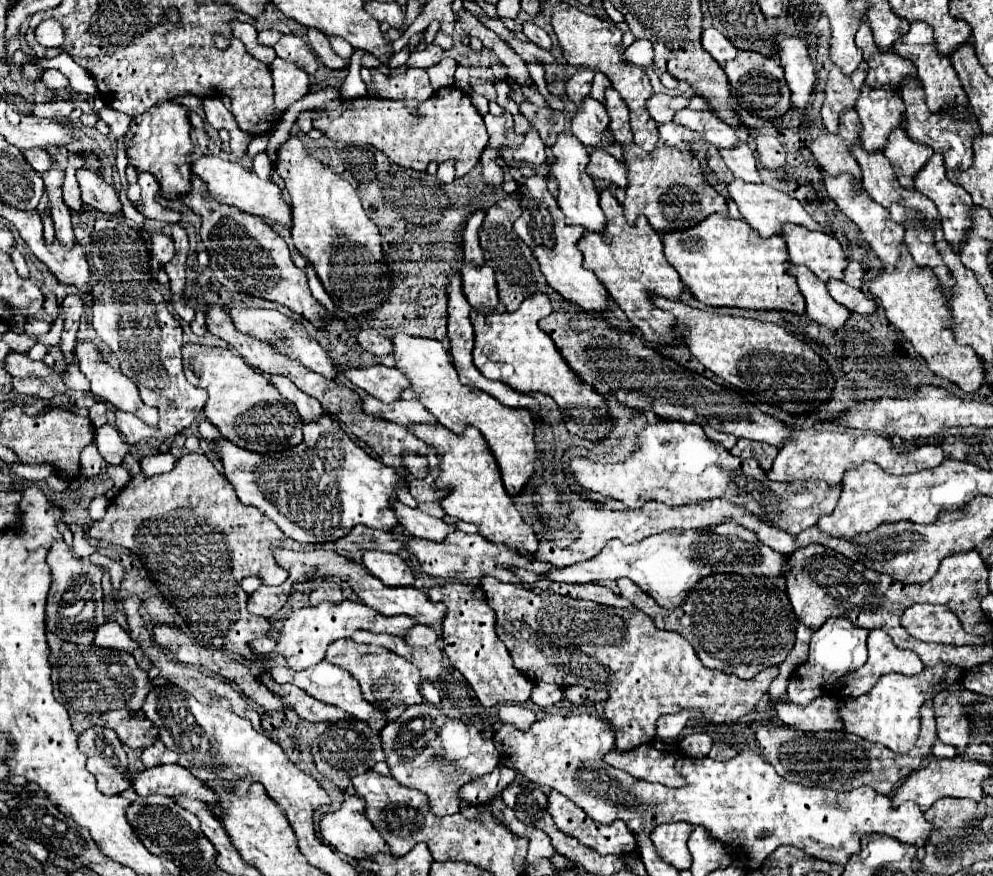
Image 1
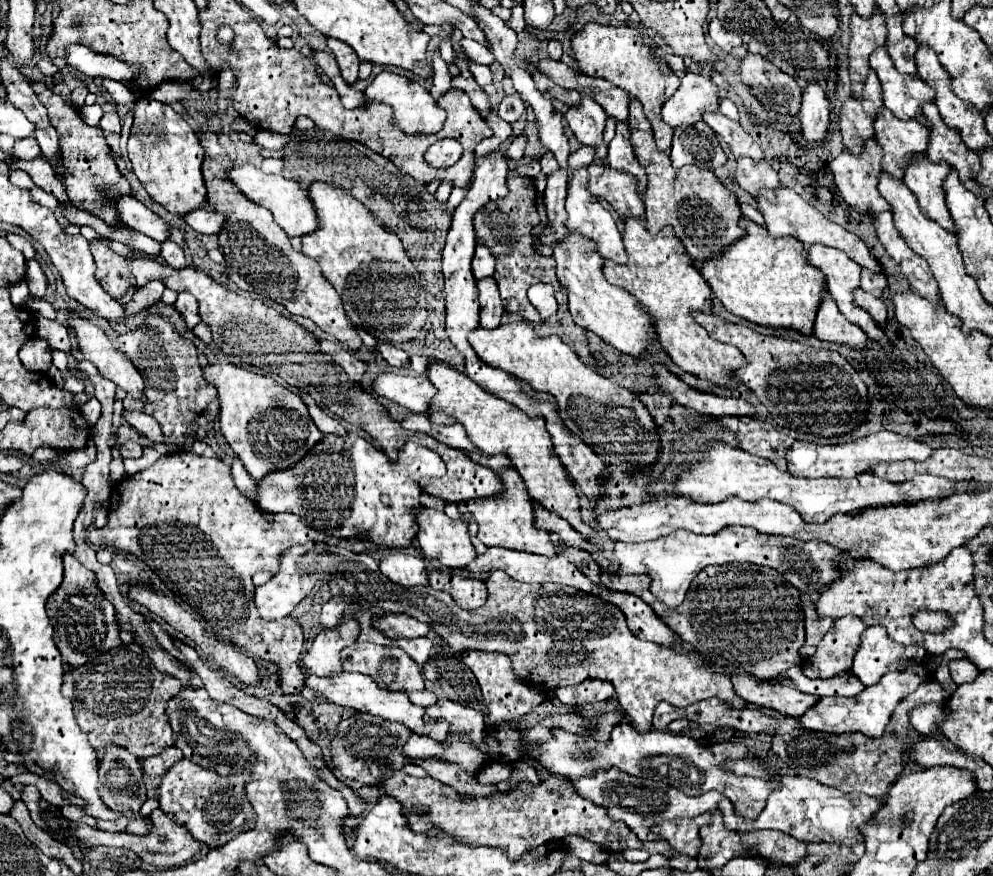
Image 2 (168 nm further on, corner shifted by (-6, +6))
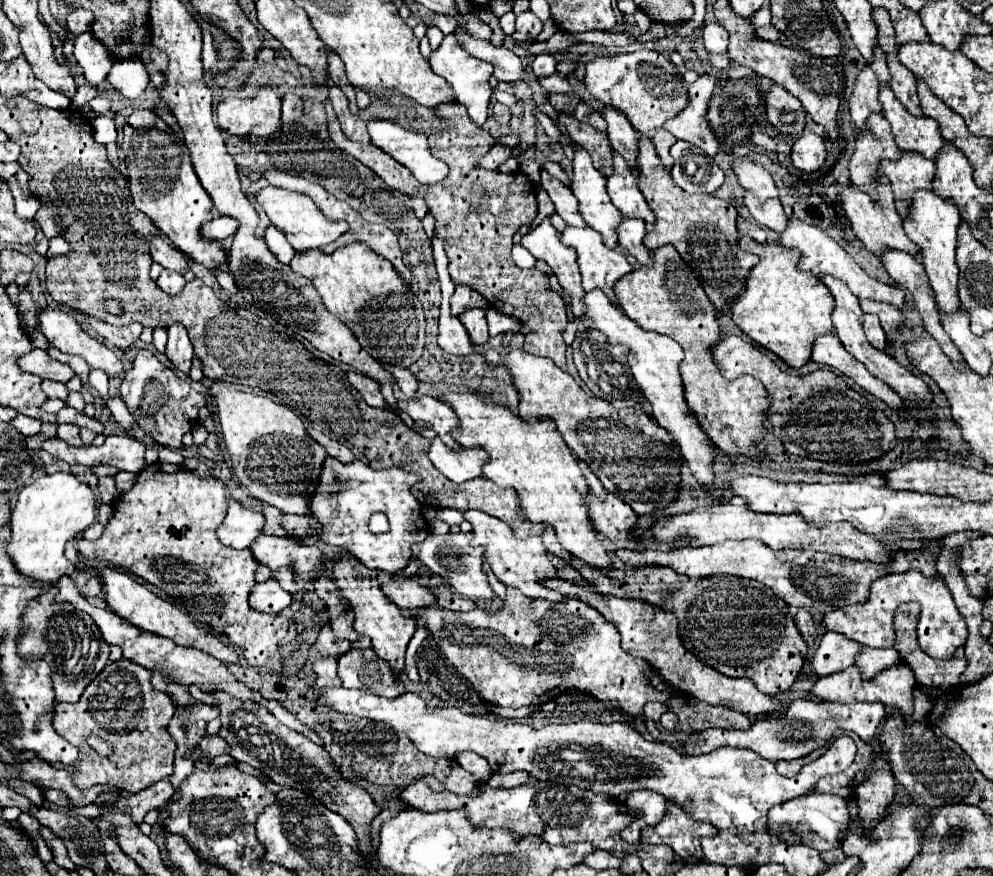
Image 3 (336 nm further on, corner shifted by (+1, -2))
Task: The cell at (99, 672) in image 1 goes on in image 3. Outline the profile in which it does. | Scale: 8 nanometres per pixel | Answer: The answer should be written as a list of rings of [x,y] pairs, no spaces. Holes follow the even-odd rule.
[[[122,658],[118,662],[110,662],[100,672],[100,678],[90,684],[90,690],[82,694],[78,704],[56,704],[54,728],[80,750],[80,756],[74,762],[76,772],[80,772],[74,776],[80,790],[110,782],[126,792],[138,792],[174,772],[176,742],[168,734],[168,722],[172,716],[174,702],[170,696],[150,688],[150,670]],[[90,734],[112,742],[114,754],[110,758],[94,754],[94,750],[86,744]]]

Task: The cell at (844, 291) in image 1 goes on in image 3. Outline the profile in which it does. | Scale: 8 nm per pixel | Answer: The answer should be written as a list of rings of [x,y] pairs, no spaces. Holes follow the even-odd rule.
[[[864,314],[864,332],[866,332],[866,338],[868,342],[878,348],[880,352],[886,352],[888,350],[888,338],[880,326],[880,320],[876,314]]]

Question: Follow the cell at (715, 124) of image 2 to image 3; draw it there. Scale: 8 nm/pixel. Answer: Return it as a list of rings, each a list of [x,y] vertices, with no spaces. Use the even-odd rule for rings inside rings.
[[[738,156],[738,158],[734,158],[732,166],[734,166],[734,172],[736,172],[740,184],[746,190],[750,190],[760,202],[766,202],[770,198],[778,198],[778,190],[774,186],[770,172],[766,172],[758,164],[752,164],[752,158]]]

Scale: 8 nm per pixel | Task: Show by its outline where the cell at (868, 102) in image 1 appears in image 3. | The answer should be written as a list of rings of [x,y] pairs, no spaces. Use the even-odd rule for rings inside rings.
[[[904,152],[896,162],[884,160],[880,164],[880,172],[892,184],[892,192],[896,196],[896,210],[902,218],[908,218],[908,208],[918,190],[930,192],[934,190],[932,188],[932,180],[936,174],[934,162],[914,152]]]

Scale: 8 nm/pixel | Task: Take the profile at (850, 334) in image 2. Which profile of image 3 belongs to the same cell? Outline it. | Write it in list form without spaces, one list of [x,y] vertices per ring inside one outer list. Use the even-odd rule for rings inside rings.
[[[834,334],[818,336],[814,350],[812,350],[812,360],[818,364],[824,364],[824,366],[830,366],[830,368],[838,370],[840,374],[852,378],[862,390],[880,398],[886,406],[890,406],[894,410],[904,408],[900,396],[892,388],[882,384],[882,380],[870,376],[866,372],[866,368],[862,368],[862,364],[858,364],[858,360],[854,360],[854,356],[850,356],[850,352],[846,352],[846,348],[838,340],[838,336],[834,336]]]

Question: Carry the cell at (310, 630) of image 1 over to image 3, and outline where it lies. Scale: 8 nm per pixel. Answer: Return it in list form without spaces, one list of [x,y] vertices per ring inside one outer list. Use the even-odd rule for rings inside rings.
[[[320,658],[320,660],[316,660],[314,662],[314,672],[318,674],[316,688],[340,686],[340,678],[336,674],[336,658]]]

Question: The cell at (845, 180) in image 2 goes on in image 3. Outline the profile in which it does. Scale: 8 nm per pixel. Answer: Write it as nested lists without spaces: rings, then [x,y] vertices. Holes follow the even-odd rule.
[[[882,176],[878,180],[878,196],[880,200],[878,202],[872,202],[870,196],[866,196],[864,192],[860,192],[854,184],[850,186],[844,186],[844,192],[840,196],[842,200],[842,206],[844,206],[844,212],[846,216],[850,218],[852,222],[852,230],[854,234],[864,242],[864,246],[876,254],[878,258],[882,256],[882,252],[886,250],[902,250],[902,252],[908,252],[912,256],[918,254],[918,246],[914,246],[908,236],[904,234],[904,228],[902,228],[902,218],[898,216],[896,212],[896,206],[894,206],[894,194],[890,190],[890,182],[886,180],[886,176]]]

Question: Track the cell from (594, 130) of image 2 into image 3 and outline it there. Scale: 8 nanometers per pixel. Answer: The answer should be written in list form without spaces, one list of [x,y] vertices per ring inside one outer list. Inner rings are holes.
[[[580,148],[574,156],[574,176],[572,176],[570,188],[572,188],[574,196],[578,198],[578,210],[580,210],[582,218],[586,220],[586,224],[602,234],[602,242],[608,248],[616,248],[618,246],[618,224],[622,222],[622,214],[612,204],[612,200],[606,192],[606,178],[592,166],[590,154],[584,148]]]

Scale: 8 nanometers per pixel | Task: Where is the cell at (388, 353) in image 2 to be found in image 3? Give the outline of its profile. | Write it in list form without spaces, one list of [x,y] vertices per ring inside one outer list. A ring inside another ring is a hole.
[[[386,366],[390,372],[392,372],[392,376],[396,378],[396,384],[398,384],[398,388],[402,390],[402,394],[406,396],[406,398],[414,398],[416,396],[416,390],[418,390],[418,380],[416,380],[416,376],[408,370],[408,368],[400,368],[400,366]]]

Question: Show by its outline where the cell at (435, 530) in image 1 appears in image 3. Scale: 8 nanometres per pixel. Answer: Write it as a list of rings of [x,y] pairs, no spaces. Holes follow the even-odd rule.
[[[428,534],[428,538],[420,544],[412,546],[412,554],[414,558],[418,558],[432,574],[442,576],[458,594],[462,594],[468,600],[484,600],[484,602],[492,602],[496,598],[494,590],[488,584],[488,576],[482,568],[484,564],[484,548],[478,546],[474,548],[470,544],[470,536],[472,534]]]

